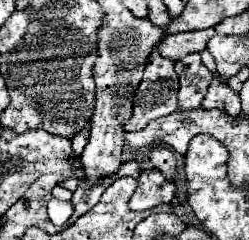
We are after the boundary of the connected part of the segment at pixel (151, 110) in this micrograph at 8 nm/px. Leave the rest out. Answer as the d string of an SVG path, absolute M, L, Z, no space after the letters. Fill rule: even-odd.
M154 46L152 54L148 58L148 66L146 66L146 72L144 72L142 86L138 86L138 90L134 94L134 116L132 116L130 122L126 122L126 132L142 130L152 120L176 112L178 110L178 98L176 96L178 96L178 74L174 72L174 62L162 58L158 48Z

